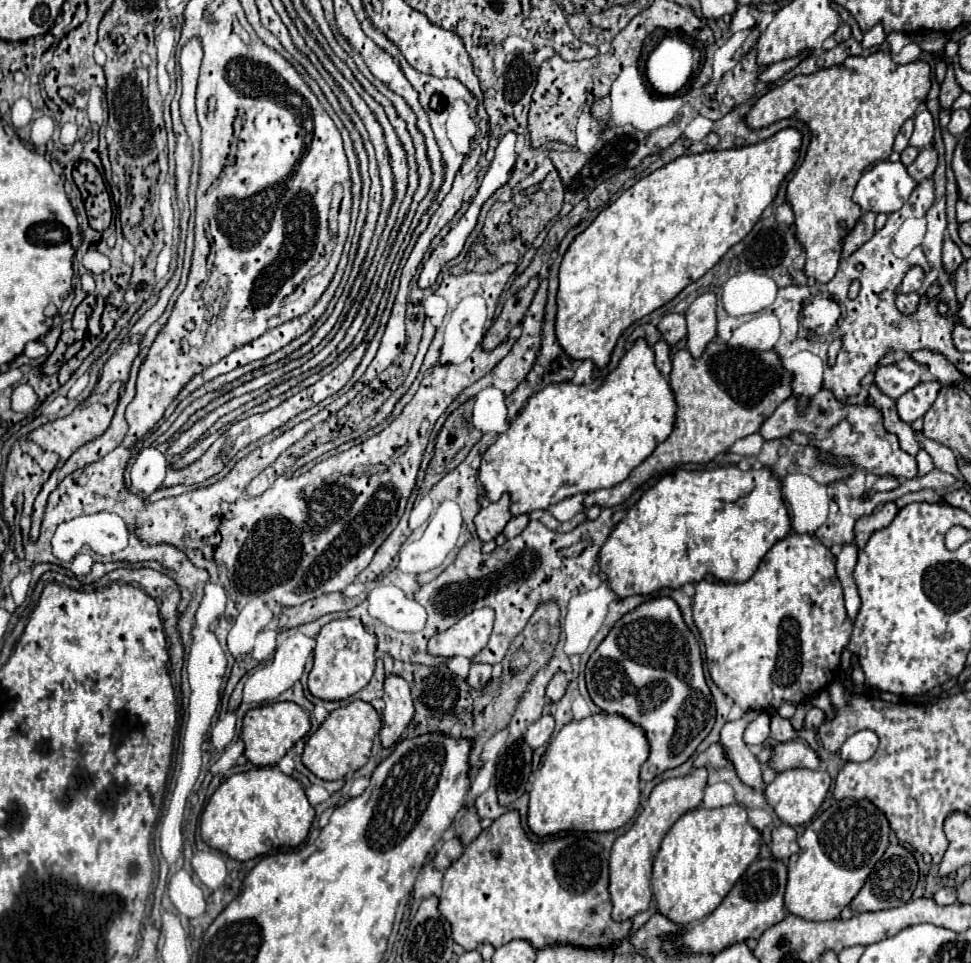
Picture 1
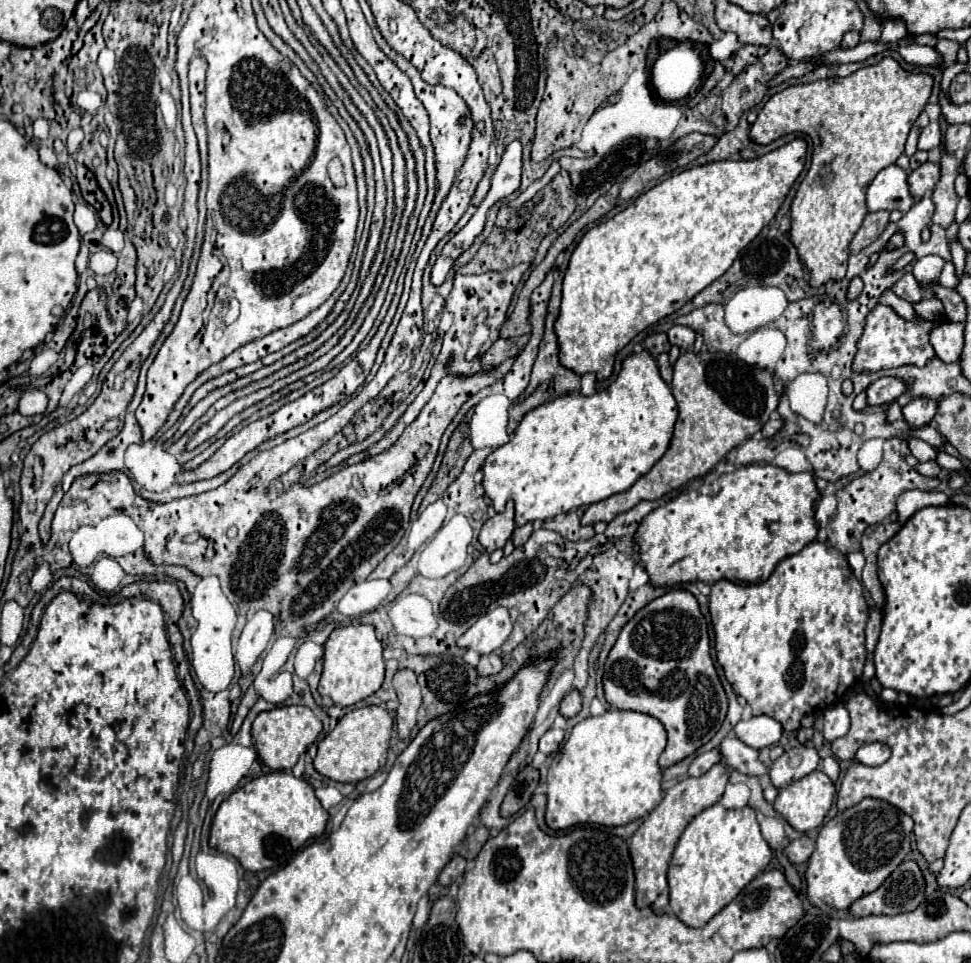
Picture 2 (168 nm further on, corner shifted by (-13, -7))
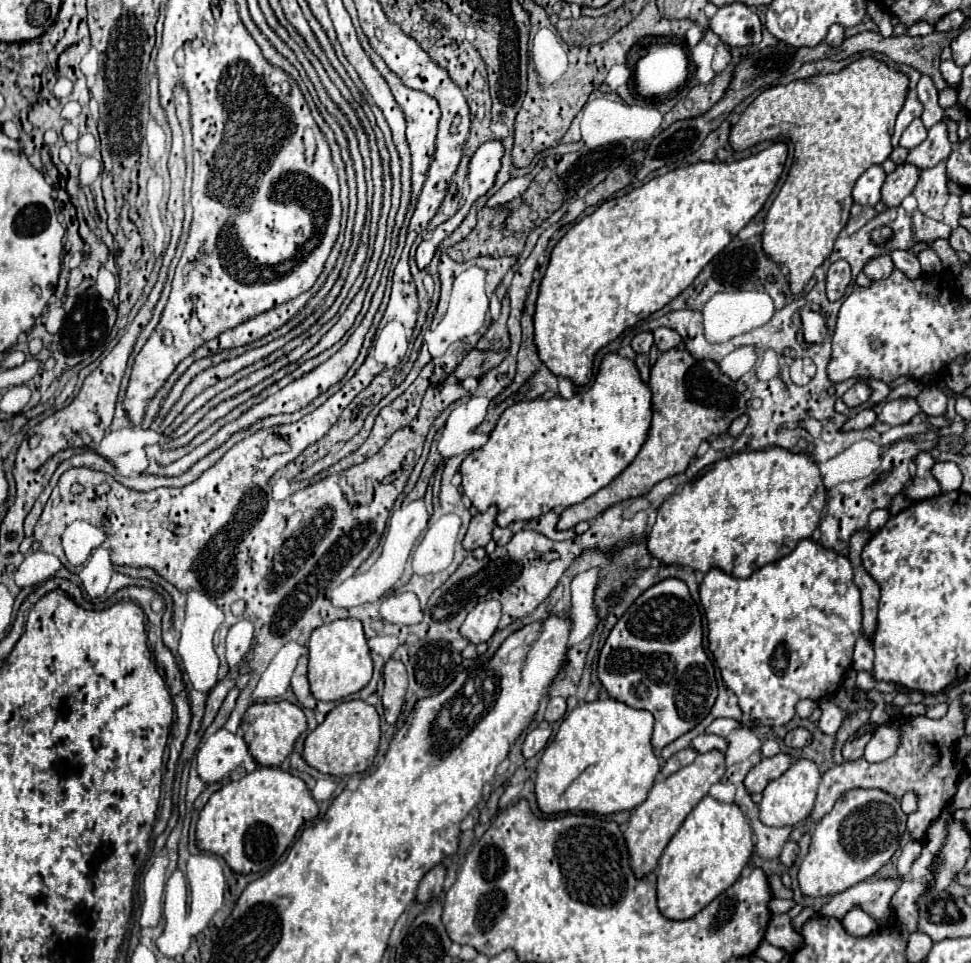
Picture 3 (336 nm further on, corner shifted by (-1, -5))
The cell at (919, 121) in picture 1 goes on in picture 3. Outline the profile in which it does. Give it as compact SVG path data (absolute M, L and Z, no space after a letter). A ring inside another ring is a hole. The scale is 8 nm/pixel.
M915 118L915 120L909 124L909 128L903 132L903 136L901 136L901 142L899 142L899 144L901 144L903 148L911 150L911 148L919 146L925 138L927 138L927 128L923 126L921 118Z

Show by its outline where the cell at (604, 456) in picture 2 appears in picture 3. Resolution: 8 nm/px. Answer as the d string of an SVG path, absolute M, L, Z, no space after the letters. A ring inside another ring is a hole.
M615 352L607 354L589 390L579 392L569 400L553 396L549 400L521 400L509 406L501 414L495 430L489 436L489 442L483 448L473 450L463 460L459 472L463 476L465 494L479 512L485 512L491 504L495 504L499 508L497 524L501 528L517 520L533 520L555 506L567 508L587 500L613 482L639 454L653 418L651 398L653 394L641 380L635 362Z

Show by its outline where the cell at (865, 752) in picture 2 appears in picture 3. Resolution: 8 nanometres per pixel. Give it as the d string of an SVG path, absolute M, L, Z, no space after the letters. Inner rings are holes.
M893 720L877 728L873 738L865 746L863 758L867 762L883 762L895 754L897 746L899 746L899 724L897 720Z

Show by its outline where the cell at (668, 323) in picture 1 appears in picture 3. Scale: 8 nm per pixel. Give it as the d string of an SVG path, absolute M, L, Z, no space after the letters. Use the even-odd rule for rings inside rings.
M657 328L653 332L653 336L655 336L655 344L657 344L657 348L661 352L671 350L671 348L677 348L679 342L681 342L681 336L675 330L671 330L671 328Z

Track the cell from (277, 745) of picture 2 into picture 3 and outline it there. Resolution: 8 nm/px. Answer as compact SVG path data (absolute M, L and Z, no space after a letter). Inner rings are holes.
M261 702L247 708L241 722L241 730L249 746L249 752L257 760L257 764L281 766L281 762L291 754L293 744L299 738L299 734L307 730L307 720L305 720L303 710L291 702Z

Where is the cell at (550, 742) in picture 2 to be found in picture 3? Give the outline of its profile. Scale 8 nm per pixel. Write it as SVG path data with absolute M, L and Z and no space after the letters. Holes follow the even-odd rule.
M547 724L537 726L535 730L531 730L525 736L525 742L523 742L523 756L533 758L537 752L541 752L547 746L549 738L551 738L551 726L547 726Z

